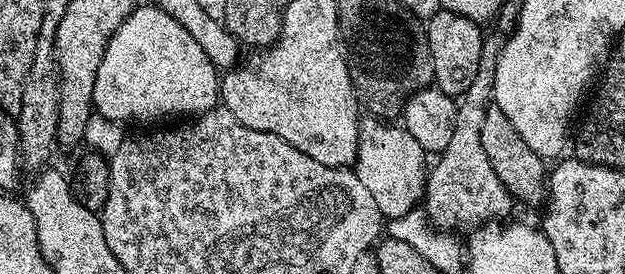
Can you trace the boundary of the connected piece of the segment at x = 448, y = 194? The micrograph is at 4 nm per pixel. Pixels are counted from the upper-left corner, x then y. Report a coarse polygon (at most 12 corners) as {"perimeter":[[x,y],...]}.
{"perimeter":[[485,35],[450,146],[422,204],[437,229],[476,230],[514,199],[486,158],[483,118],[505,41]]}

